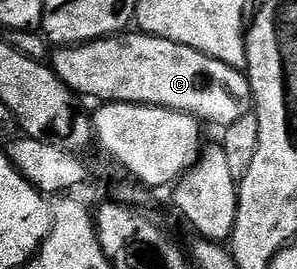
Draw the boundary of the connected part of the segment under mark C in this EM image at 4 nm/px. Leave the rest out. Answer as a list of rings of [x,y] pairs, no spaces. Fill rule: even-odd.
[[[120,33],[108,35],[105,39],[94,39],[92,43],[63,45],[59,51],[50,56],[49,63],[56,77],[64,83],[76,96],[88,95],[91,99],[99,99],[105,103],[140,103],[150,107],[164,107],[180,111],[202,121],[204,124],[216,123],[219,129],[229,126],[237,117],[248,114],[252,110],[251,82],[238,67],[225,65],[225,61],[217,61],[189,45],[181,45],[177,41],[162,39],[156,35],[142,33]]]

